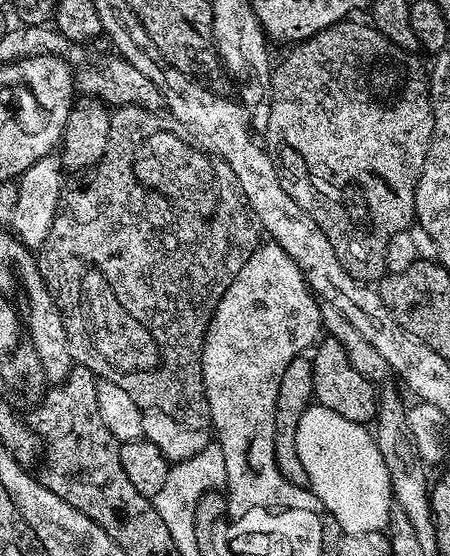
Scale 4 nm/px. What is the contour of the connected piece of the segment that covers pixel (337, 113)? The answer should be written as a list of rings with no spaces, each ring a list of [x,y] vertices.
[[[345,18],[337,24],[331,24],[329,28],[318,30],[310,38],[299,41],[296,48],[281,64],[275,65],[272,74],[272,95],[268,101],[270,114],[268,115],[268,131],[266,133],[266,148],[274,158],[282,158],[282,152],[292,150],[300,158],[304,166],[312,166],[312,170],[324,170],[324,168],[336,168],[336,170],[350,170],[352,174],[352,184],[356,184],[356,204],[304,204],[302,210],[318,222],[318,226],[330,238],[334,250],[343,258],[357,273],[373,272],[376,278],[383,277],[386,269],[384,267],[384,255],[386,246],[390,244],[390,238],[394,234],[409,231],[413,227],[416,215],[416,187],[418,178],[424,169],[424,163],[428,157],[428,147],[432,141],[432,131],[434,130],[434,114],[432,113],[432,89],[430,87],[430,76],[420,65],[420,60],[409,49],[402,46],[394,46],[390,38],[386,38],[378,29],[372,27],[371,23],[359,24],[356,18]]]

